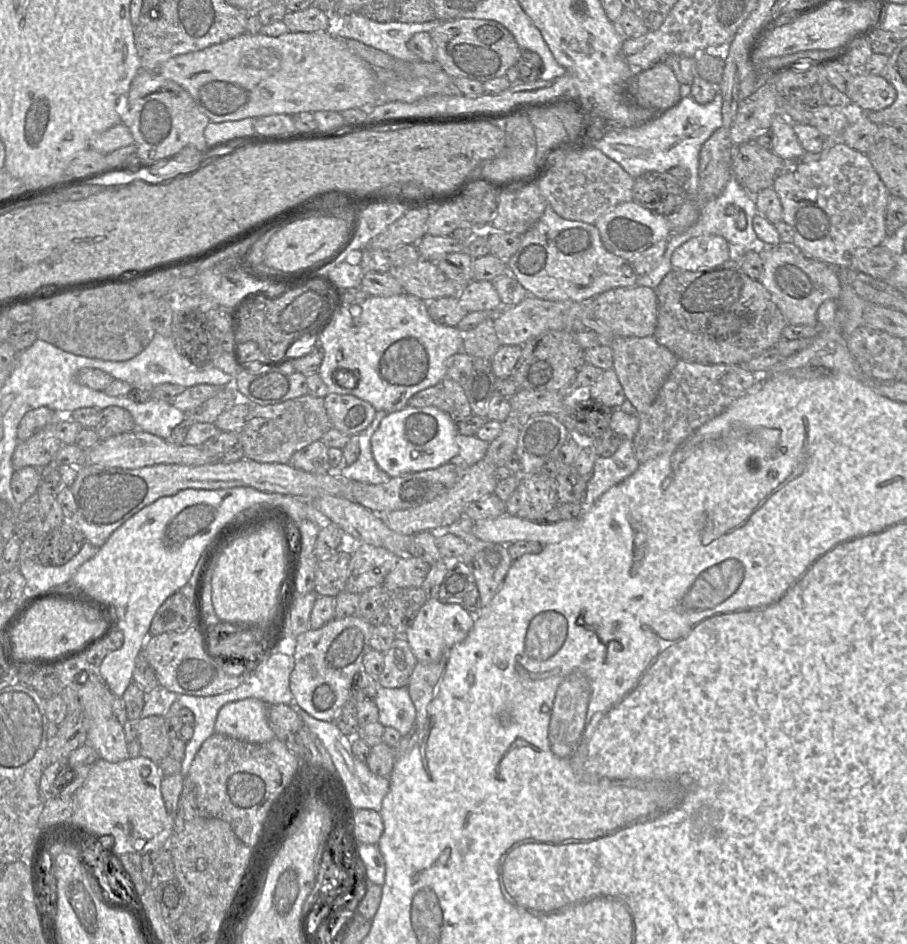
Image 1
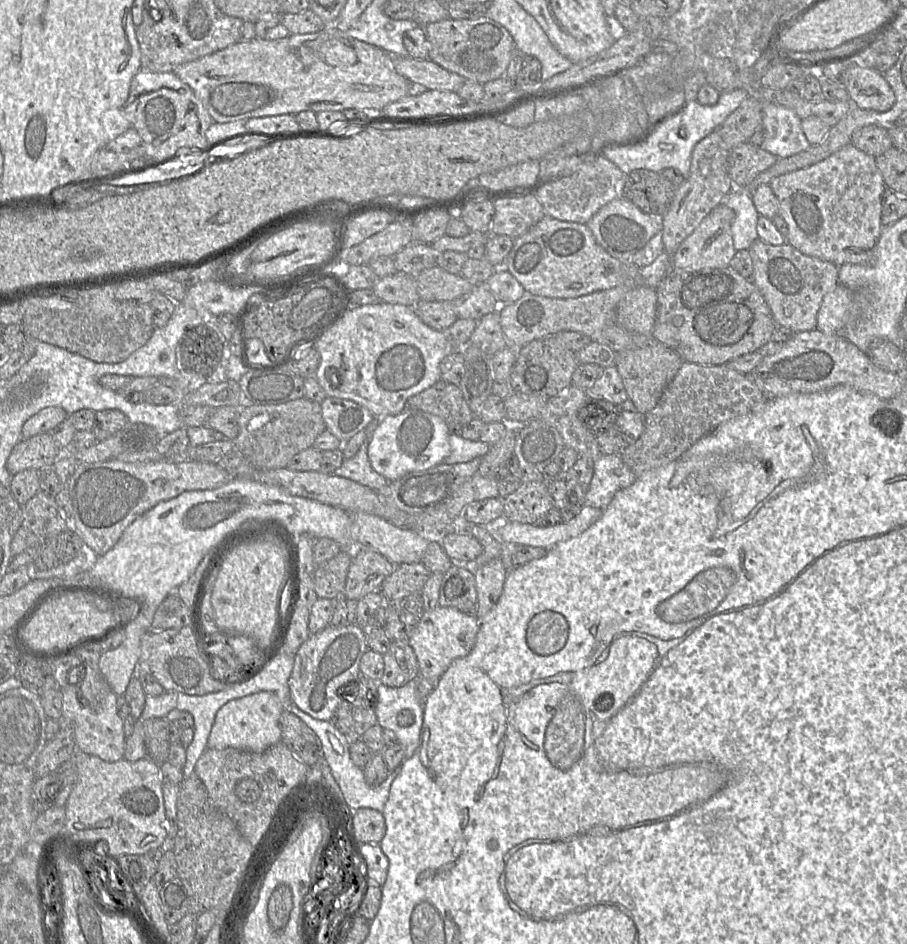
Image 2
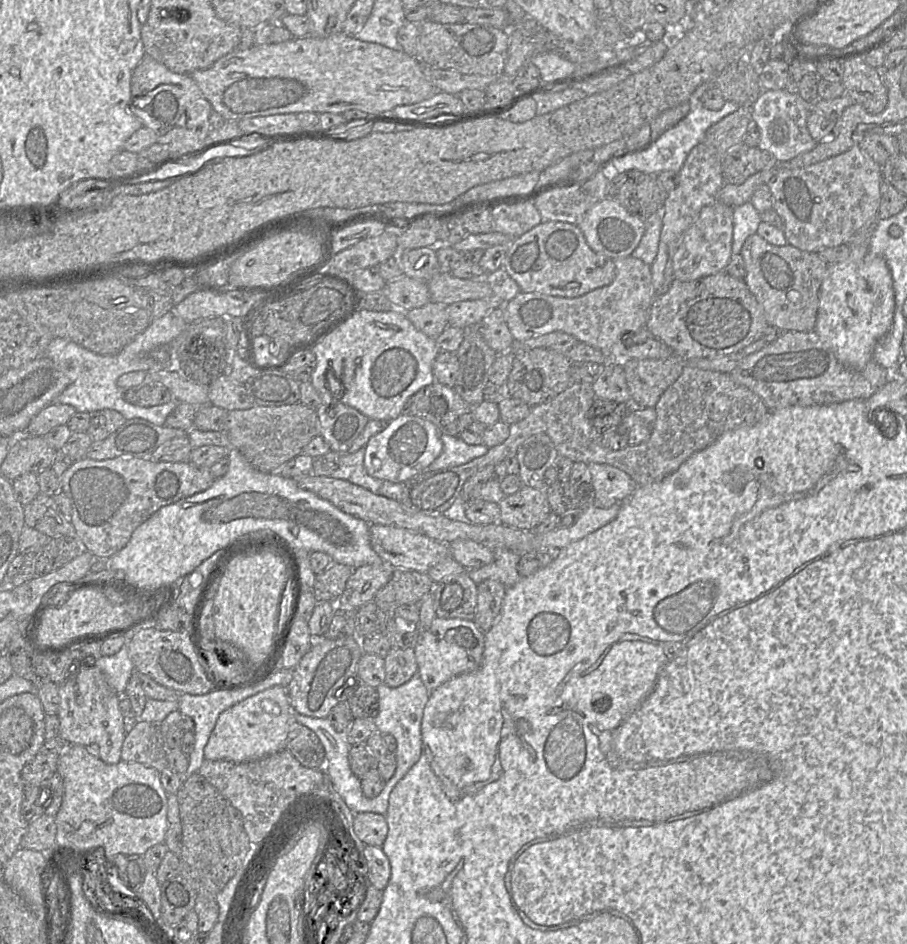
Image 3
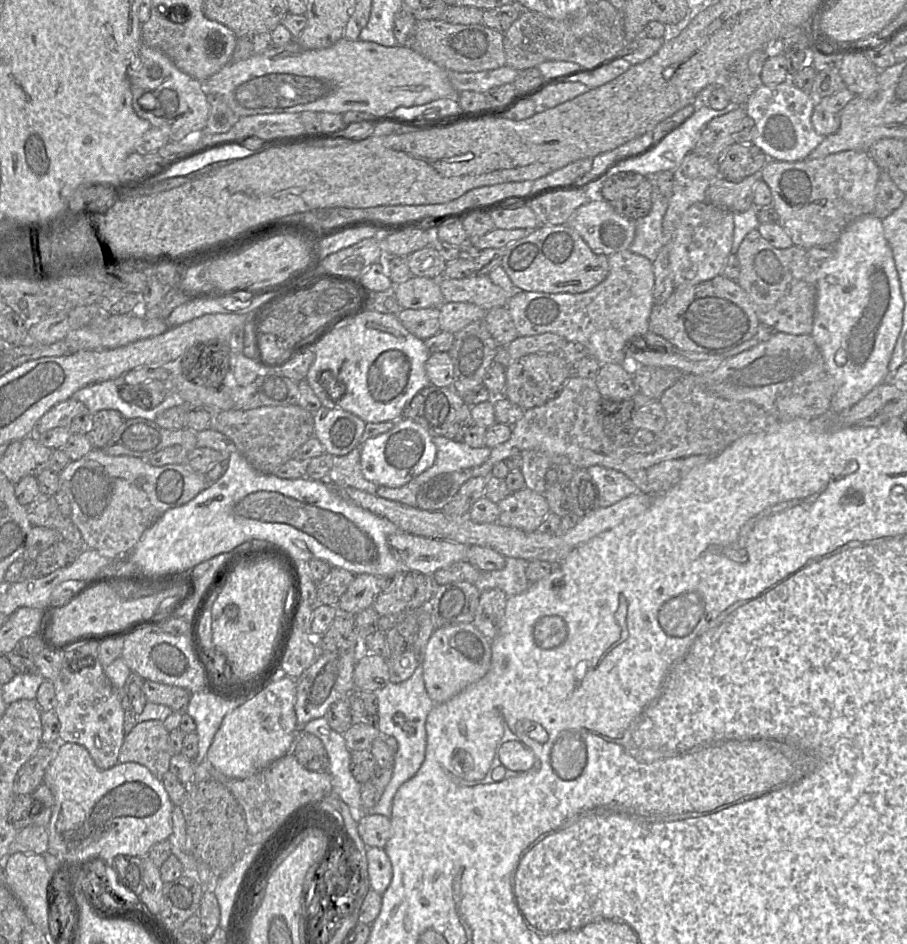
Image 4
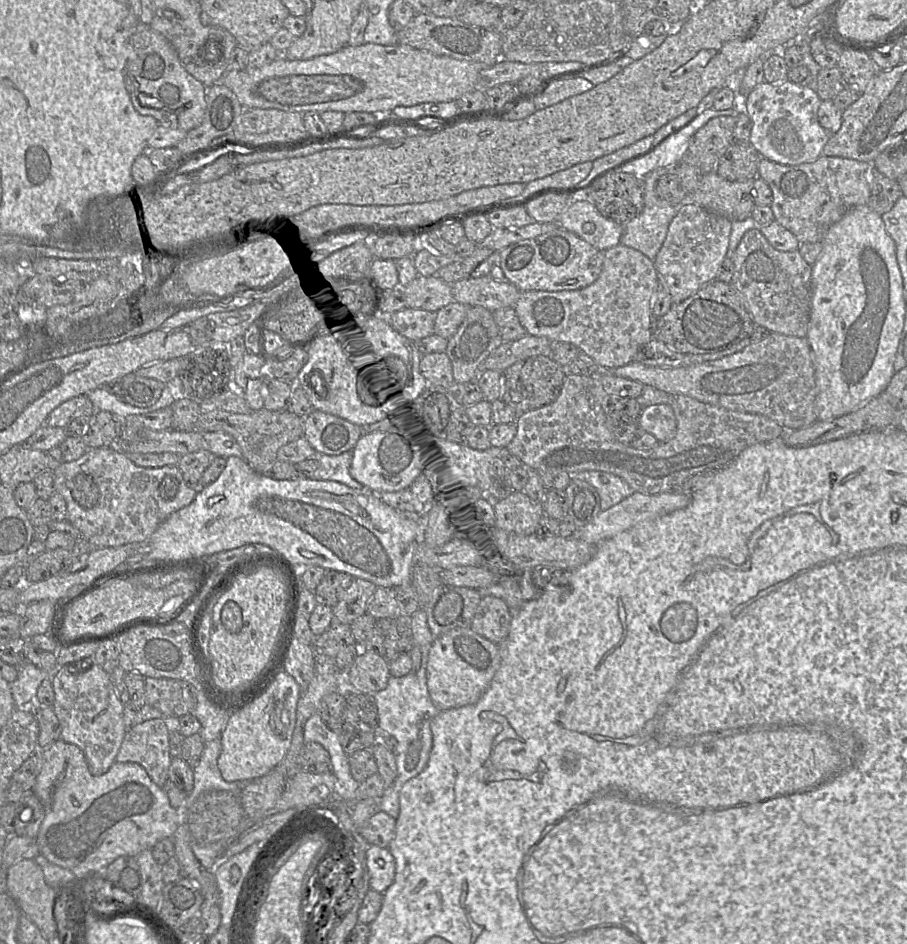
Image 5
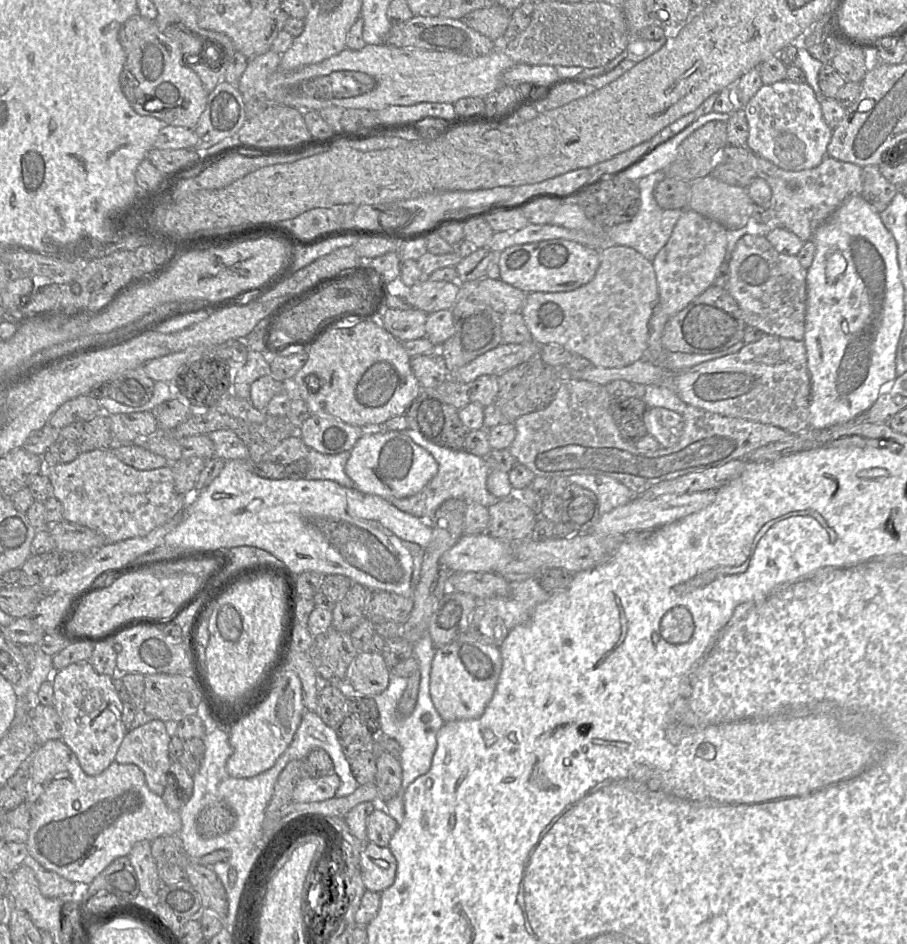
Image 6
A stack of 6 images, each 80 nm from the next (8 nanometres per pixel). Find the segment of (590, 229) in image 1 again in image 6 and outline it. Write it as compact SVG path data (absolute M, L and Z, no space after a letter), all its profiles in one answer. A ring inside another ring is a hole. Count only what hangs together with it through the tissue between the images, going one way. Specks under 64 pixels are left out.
M566 239L514 245L497 254L500 279L525 293L569 292L587 283L600 266L600 251Z

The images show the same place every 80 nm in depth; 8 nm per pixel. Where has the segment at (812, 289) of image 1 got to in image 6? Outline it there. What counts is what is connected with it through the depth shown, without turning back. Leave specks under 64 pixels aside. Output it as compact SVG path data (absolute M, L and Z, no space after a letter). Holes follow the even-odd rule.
M745 234L741 237L729 262L730 279L727 290L742 310L747 325L761 329L766 334L794 340L804 340L807 310L807 269L802 267L797 255L777 252L763 235Z

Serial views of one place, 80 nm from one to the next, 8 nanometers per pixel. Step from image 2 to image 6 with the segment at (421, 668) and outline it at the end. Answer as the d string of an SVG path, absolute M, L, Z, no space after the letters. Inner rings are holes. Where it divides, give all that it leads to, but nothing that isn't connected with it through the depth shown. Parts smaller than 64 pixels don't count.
M467 632L441 648L437 648L430 672L430 696L444 722L470 720L480 717L490 703L502 668L499 647L484 644Z

